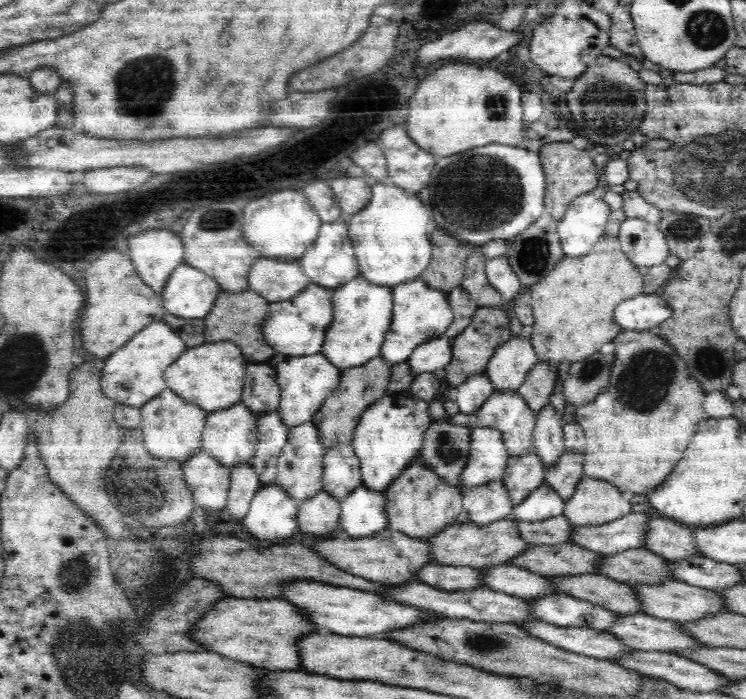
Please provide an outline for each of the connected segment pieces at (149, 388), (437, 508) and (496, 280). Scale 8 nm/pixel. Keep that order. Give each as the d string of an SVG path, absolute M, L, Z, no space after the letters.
M156 321L140 329L126 343L106 357L101 367L101 388L117 403L142 408L166 388L165 370L187 348L179 333L167 323Z
M419 455L385 490L388 524L392 530L426 541L447 525L456 522L463 509L461 490L444 482Z
M505 256L489 258L484 264L488 282L510 302L520 292L521 282Z

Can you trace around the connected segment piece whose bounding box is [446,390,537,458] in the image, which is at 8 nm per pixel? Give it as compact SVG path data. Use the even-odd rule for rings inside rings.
M494 390L493 393L481 404L481 407L473 413L457 413L448 416L447 423L456 426L466 426L470 428L496 428L503 433L504 445L510 458L518 458L522 454L531 452L533 446L533 433L537 419L536 412L532 411L530 405L523 399L519 391L516 390Z

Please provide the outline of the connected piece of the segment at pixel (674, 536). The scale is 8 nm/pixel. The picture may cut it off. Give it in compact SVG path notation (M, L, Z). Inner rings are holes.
M668 517L647 518L644 539L645 548L668 562L678 562L690 555L701 555L693 546L688 526Z

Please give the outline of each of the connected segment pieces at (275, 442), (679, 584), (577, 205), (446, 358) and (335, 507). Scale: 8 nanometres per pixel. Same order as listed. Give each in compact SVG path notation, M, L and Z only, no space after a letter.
M276 413L258 414L258 444L250 465L259 473L260 484L276 481L277 464L288 442L289 428Z
M666 581L654 584L632 585L638 602L641 603L641 612L673 622L697 621L708 613L726 612L728 608L718 598L716 591L692 586L684 581Z
M596 187L592 192L577 196L558 221L564 256L584 256L592 252L595 244L604 236L610 206L602 199L608 188Z
M446 335L426 341L418 345L409 356L410 367L414 377L423 372L437 371L442 373L445 366L451 361L452 340Z
M323 490L299 504L297 530L308 536L326 536L340 527L341 502Z

